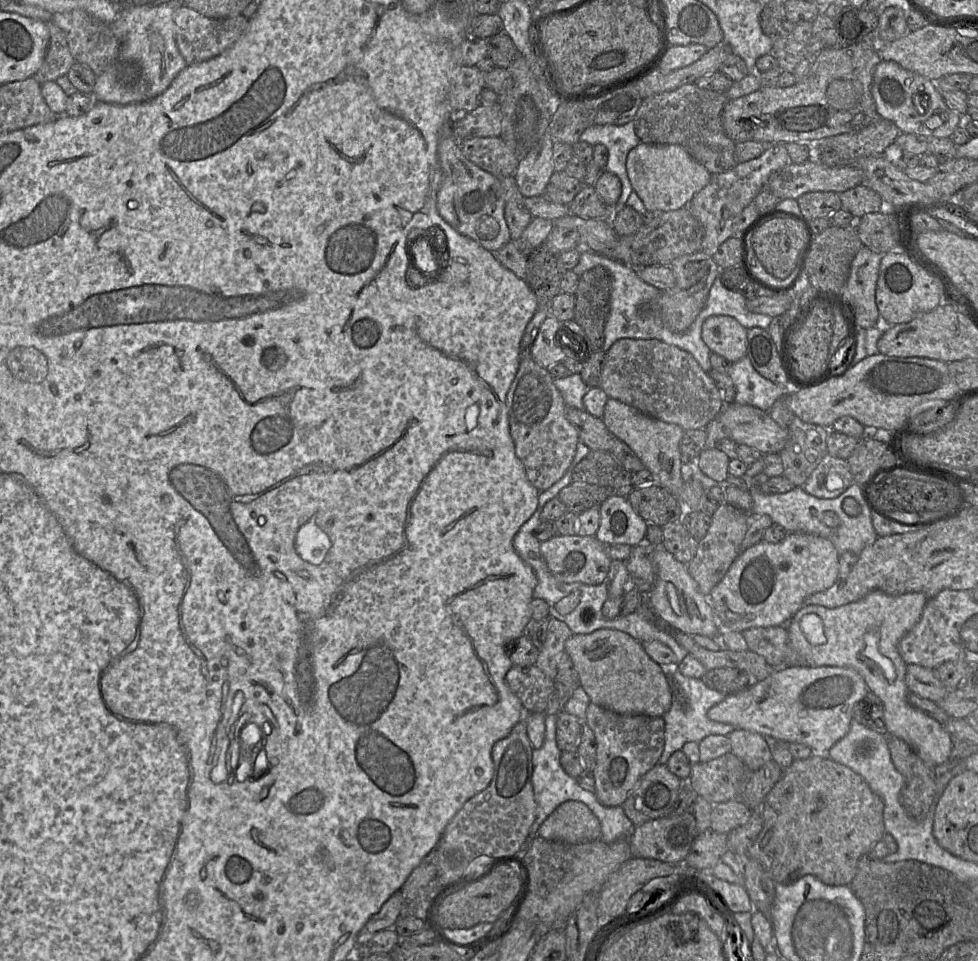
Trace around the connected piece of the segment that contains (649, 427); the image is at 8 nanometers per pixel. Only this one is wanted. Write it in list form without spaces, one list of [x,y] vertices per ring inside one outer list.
[[[608,398],[601,419],[613,437],[628,445],[644,467],[651,472],[655,481],[680,503],[681,488],[684,481],[681,473],[683,462],[679,451],[679,443],[685,435],[685,431],[676,424],[651,418],[613,398]]]

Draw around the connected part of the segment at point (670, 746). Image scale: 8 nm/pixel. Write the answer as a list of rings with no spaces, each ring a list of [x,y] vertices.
[[[665,671],[672,687],[674,700],[671,708],[662,716],[665,722],[665,744],[659,764],[666,764],[669,757],[676,751],[681,751],[688,742],[699,743],[710,735],[725,735],[736,728],[731,724],[712,721],[708,717],[708,711],[713,706],[723,701],[727,695],[707,687],[701,679],[684,676],[680,671]]]

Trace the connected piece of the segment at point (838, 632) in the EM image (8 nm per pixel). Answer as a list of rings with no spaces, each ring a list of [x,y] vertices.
[[[880,590],[869,592],[862,599],[837,608],[807,604],[801,607],[785,625],[792,648],[811,666],[838,666],[856,670],[863,678],[869,691],[876,694],[884,704],[884,716],[889,735],[904,740],[927,764],[937,766],[951,757],[952,737],[945,726],[907,701],[909,694],[905,676],[907,664],[902,659],[898,644],[919,621],[928,596],[922,592],[891,595]]]

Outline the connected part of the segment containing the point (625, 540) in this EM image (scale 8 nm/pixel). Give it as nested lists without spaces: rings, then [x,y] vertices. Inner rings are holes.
[[[612,493],[598,509],[600,524],[595,538],[600,543],[635,547],[645,542],[647,522],[635,512],[627,497]]]

